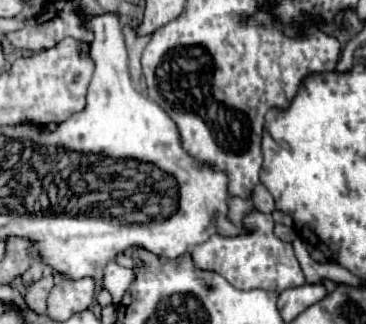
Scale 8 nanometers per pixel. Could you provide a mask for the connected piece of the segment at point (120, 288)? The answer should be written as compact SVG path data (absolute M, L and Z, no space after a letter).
M110 262L104 268L104 288L114 296L114 306L120 304L124 292L130 288L130 284L134 282L134 272L132 268L124 268L116 262Z

